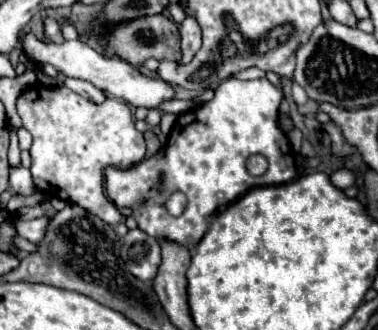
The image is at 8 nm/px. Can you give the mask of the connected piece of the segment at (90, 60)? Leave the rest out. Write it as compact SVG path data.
M26 33L22 37L22 49L26 53L28 59L36 61L36 63L50 63L54 65L60 73L68 75L68 77L76 77L76 79L84 79L90 81L94 87L98 87L100 91L104 91L108 97L116 97L126 101L128 105L134 107L158 107L164 101L174 99L174 89L172 85L168 85L166 81L162 81L160 77L150 77L144 75L138 67L130 65L128 61L112 55L112 57L104 57L100 51L92 49L88 43L76 39L76 41L64 41L62 45L54 45L54 43L42 43L38 41L32 33Z

